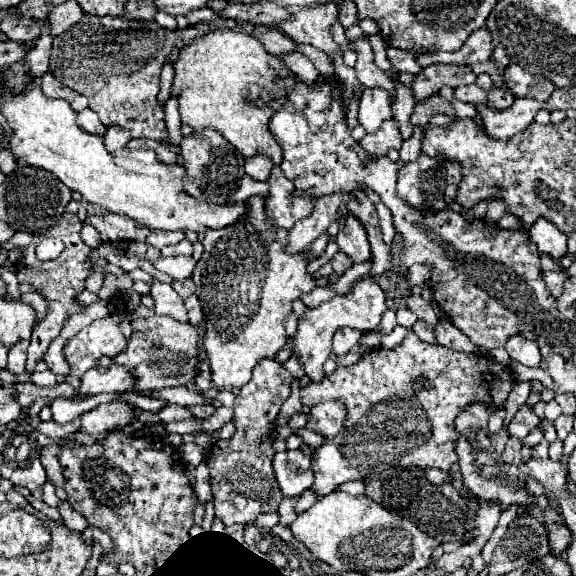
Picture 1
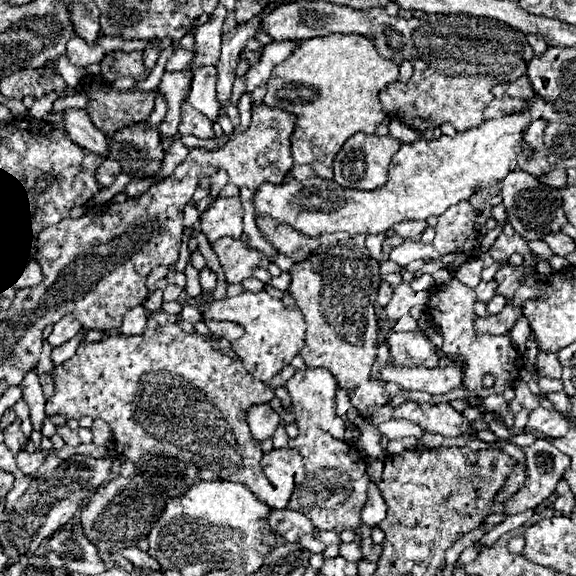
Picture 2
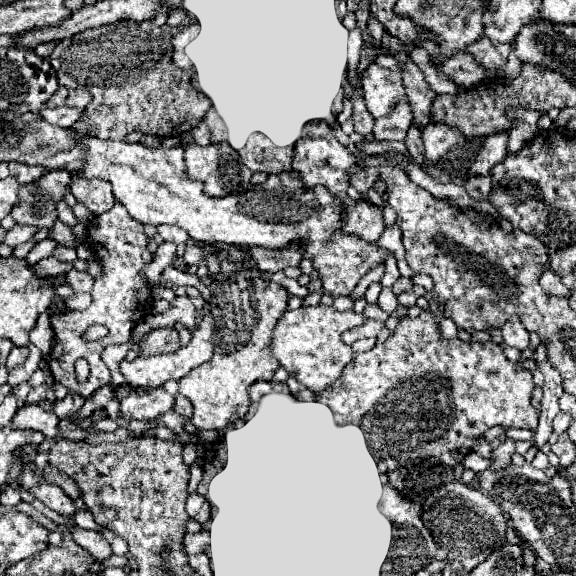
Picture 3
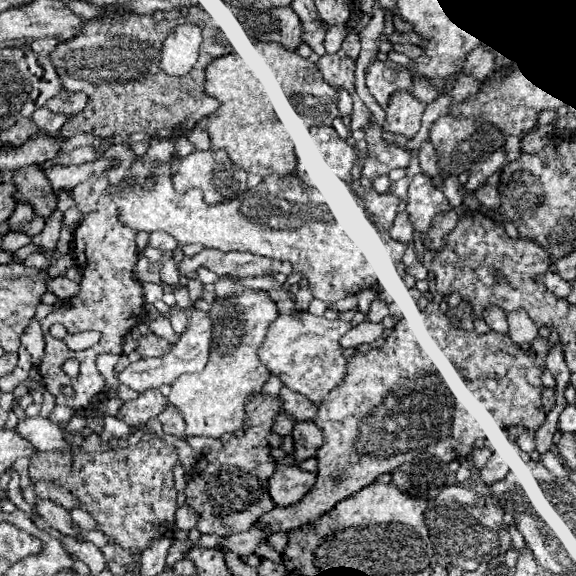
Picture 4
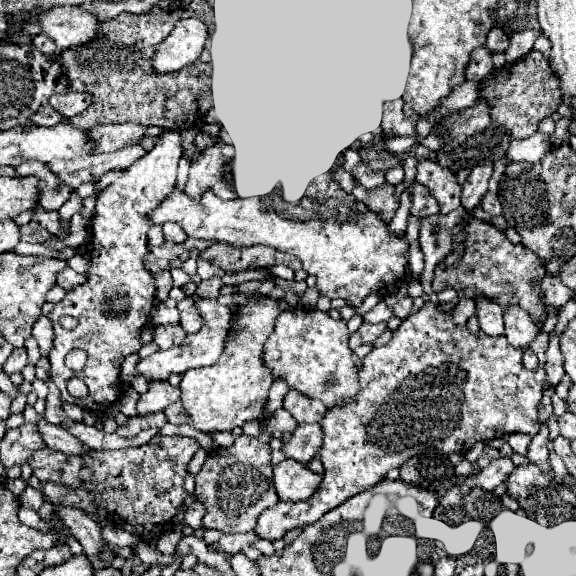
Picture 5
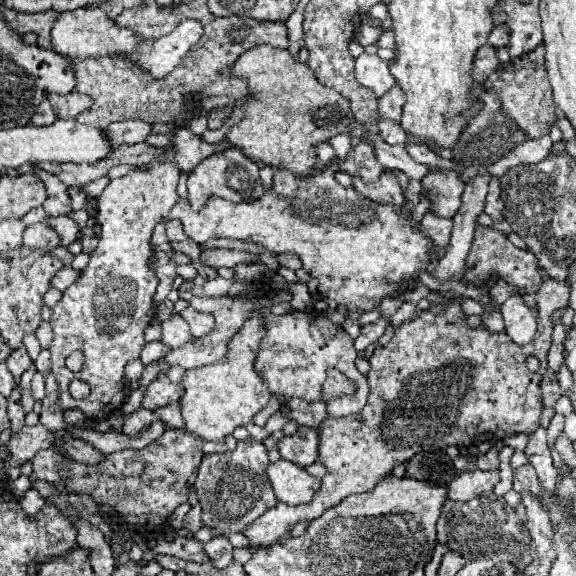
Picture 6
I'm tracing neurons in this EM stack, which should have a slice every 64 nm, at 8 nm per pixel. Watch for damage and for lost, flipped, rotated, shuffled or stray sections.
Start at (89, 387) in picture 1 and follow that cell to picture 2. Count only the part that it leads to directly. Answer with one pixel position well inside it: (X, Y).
(435, 382)

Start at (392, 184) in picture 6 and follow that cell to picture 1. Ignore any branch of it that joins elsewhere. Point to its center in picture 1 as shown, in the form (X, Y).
(353, 240)

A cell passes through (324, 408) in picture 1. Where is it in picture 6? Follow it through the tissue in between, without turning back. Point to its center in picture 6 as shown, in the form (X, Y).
(303, 448)

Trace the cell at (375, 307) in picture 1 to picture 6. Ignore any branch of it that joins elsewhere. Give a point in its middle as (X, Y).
(298, 349)

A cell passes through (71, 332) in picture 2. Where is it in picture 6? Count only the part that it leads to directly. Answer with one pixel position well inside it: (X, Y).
(521, 322)

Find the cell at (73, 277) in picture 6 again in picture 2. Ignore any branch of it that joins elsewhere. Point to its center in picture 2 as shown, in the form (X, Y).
(484, 291)

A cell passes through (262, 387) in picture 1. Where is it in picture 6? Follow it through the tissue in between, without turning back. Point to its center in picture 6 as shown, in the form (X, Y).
(233, 488)

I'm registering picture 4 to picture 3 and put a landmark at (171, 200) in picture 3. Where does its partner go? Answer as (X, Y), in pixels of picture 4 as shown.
(162, 206)

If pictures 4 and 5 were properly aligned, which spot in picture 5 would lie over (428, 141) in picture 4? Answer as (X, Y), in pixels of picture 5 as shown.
(423, 145)

